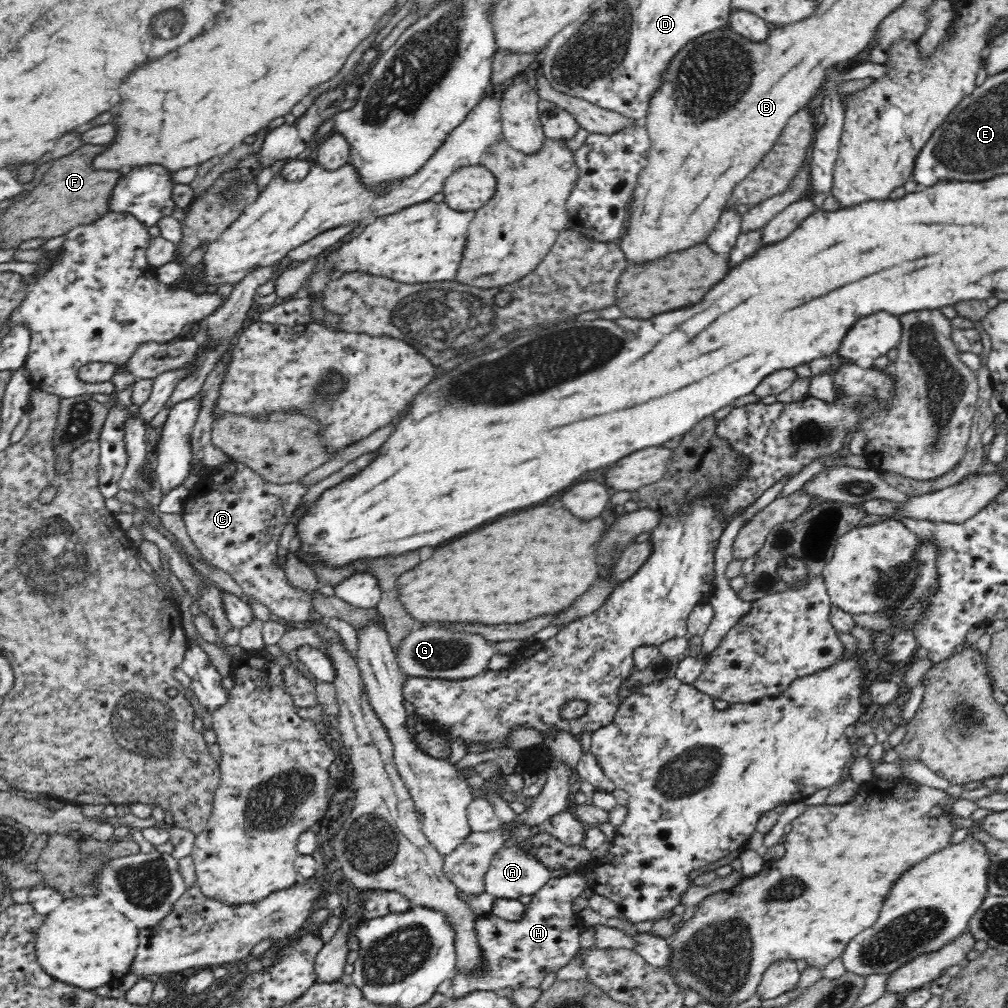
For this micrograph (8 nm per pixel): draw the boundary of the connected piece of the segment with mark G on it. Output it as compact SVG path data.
M416 626L402 644L393 650L399 672L406 677L442 678L443 680L468 680L489 670L490 659L498 653L498 640L486 640L480 634L454 632L450 626Z

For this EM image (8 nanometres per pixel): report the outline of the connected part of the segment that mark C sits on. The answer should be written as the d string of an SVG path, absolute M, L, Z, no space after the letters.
M231 459L221 469L212 469L212 473L199 480L189 491L181 511L187 533L206 562L230 574L242 588L244 595L266 606L270 613L291 626L307 625L313 617L314 609L310 592L291 586L285 574L285 565L279 564L277 553L282 530L289 522L295 522L298 504L306 491L307 488L298 481L285 485L268 482L252 470L240 468L238 463Z

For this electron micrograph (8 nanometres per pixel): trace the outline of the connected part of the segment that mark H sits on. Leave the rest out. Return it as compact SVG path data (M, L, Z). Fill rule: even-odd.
M585 869L564 876L553 876L524 908L522 918L516 922L504 920L492 914L479 916L474 922L474 931L480 947L480 968L474 972L455 970L452 976L450 996L462 998L464 994L481 991L512 990L522 987L539 988L548 973L558 972L581 950L580 915L572 908L574 898L578 898L589 886Z

